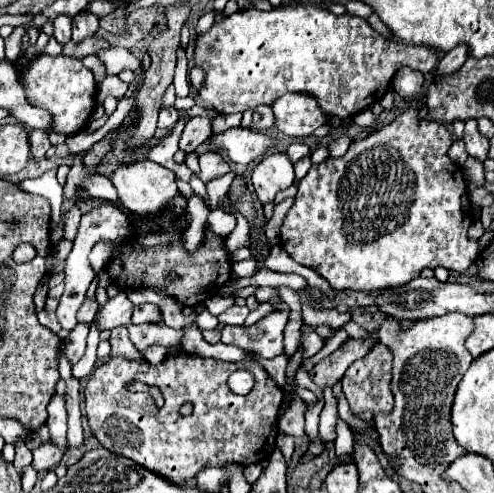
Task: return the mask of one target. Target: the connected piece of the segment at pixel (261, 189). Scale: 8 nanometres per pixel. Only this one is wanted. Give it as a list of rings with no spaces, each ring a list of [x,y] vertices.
[[[285,152],[263,156],[251,174],[251,182],[257,198],[263,204],[271,202],[279,190],[289,188],[295,182],[295,172],[289,156]]]

